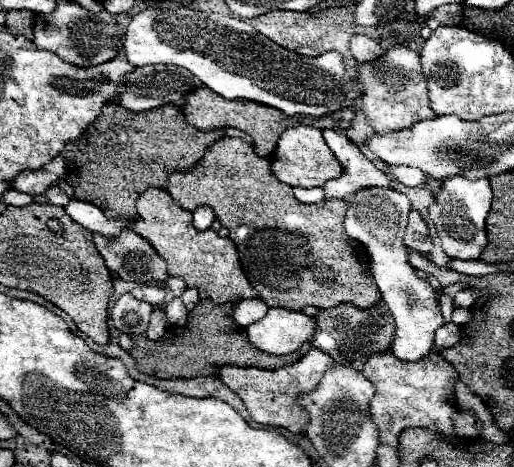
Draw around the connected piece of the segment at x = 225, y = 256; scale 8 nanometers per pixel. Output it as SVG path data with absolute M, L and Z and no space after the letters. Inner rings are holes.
M147 189L141 195L131 229L145 237L157 255L167 261L169 275L185 279L187 287L199 291L201 299L211 299L213 303L237 303L247 297L257 297L257 291L253 291L237 261L235 243L229 237L219 237L213 229L197 231L191 223L191 213L181 209L165 189Z

